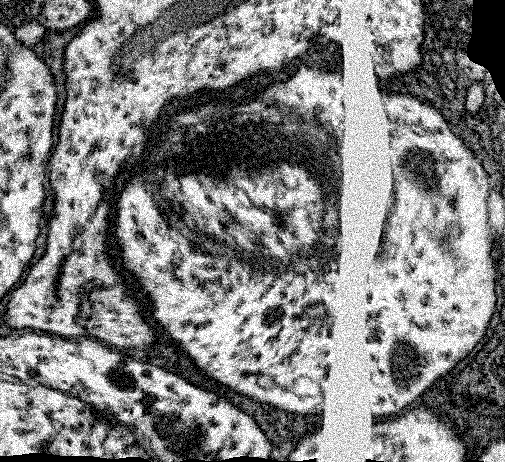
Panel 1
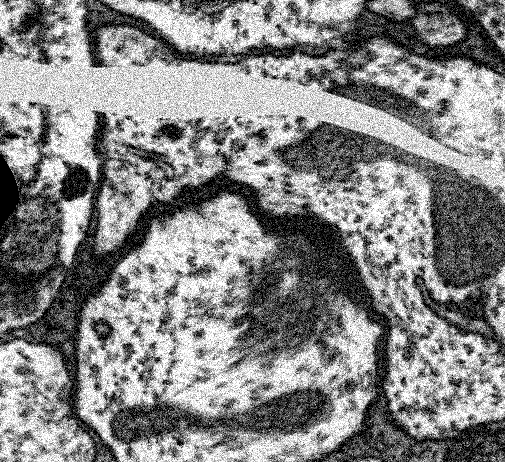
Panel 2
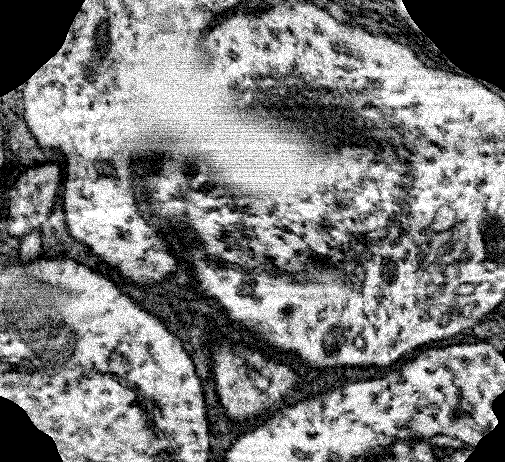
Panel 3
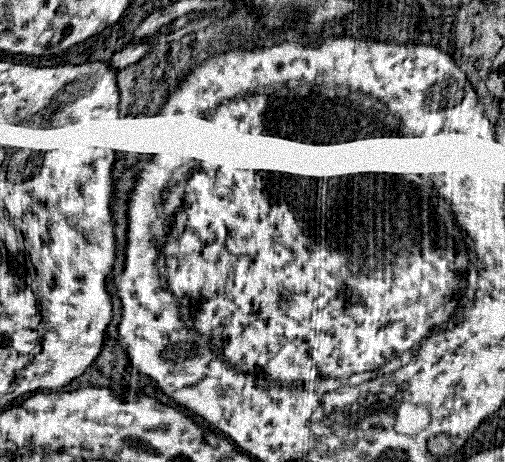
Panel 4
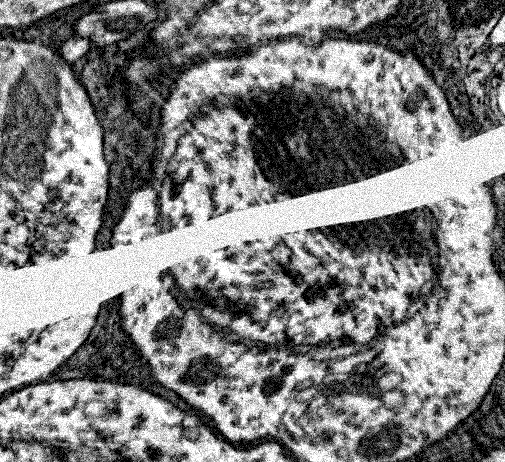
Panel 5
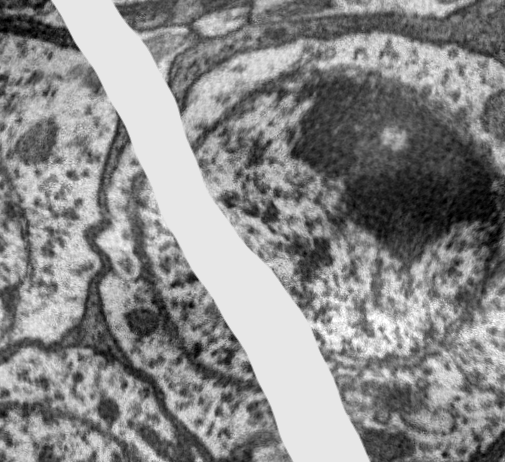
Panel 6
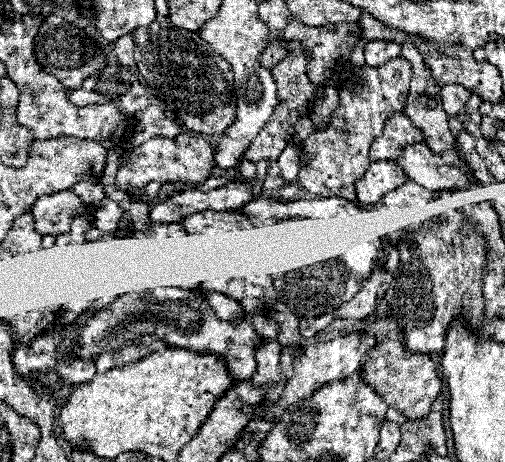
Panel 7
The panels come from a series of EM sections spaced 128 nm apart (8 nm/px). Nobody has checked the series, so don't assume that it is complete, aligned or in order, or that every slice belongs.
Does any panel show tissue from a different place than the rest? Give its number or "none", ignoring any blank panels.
7

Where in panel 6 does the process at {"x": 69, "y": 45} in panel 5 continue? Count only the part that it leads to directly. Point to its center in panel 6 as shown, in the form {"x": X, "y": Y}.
{"x": 225, "y": 21}

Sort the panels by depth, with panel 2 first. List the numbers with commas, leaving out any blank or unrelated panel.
2, 1, 3, 5, 4, 6

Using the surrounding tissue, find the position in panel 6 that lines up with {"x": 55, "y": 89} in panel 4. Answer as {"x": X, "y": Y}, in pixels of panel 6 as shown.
{"x": 69, "y": 72}

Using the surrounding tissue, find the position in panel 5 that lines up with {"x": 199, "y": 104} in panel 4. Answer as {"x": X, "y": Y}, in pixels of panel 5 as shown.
{"x": 170, "y": 102}

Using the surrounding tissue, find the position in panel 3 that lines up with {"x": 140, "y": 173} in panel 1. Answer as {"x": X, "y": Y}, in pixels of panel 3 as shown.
{"x": 216, "y": 244}

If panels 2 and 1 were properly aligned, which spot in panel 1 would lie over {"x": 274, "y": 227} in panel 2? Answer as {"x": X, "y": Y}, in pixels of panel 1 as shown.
{"x": 177, "y": 180}

